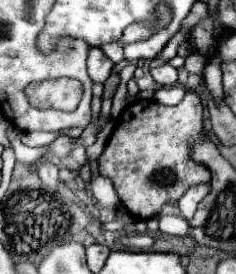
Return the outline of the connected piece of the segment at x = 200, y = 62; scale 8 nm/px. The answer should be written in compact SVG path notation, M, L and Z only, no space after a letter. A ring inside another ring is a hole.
M198 54L186 56L186 64L184 64L184 68L186 68L190 74L198 74L198 76L202 76L202 74L204 74L204 66L206 66L206 58L204 58L204 56L198 56Z

